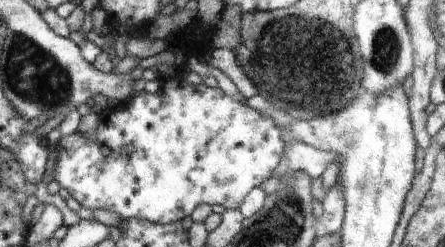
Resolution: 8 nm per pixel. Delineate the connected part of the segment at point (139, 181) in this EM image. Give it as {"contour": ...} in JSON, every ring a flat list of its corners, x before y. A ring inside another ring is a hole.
{"contour":[[178,76,176,78,168,78,161,80,160,88,157,92,147,93,141,92,138,96,129,97,121,105,108,107,100,110,98,120,98,128,96,129,96,140,88,138,80,132,70,134,69,136,53,137,52,147,56,147,56,166,52,172,52,179,60,184,60,188,66,188,70,196,74,200,90,210,96,208,104,208,110,210,114,214,118,214,122,219,138,218,142,220,150,220,156,224,172,224,182,221,190,216,198,204,220,204,226,209,239,209,248,193,261,184,273,174,278,164,284,160,285,140,283,131,279,129,271,118,266,118,262,112,246,105,245,103,234,100,232,96,224,93,220,87,212,88,205,85,202,81,198,84,190,82,186,76]]}

